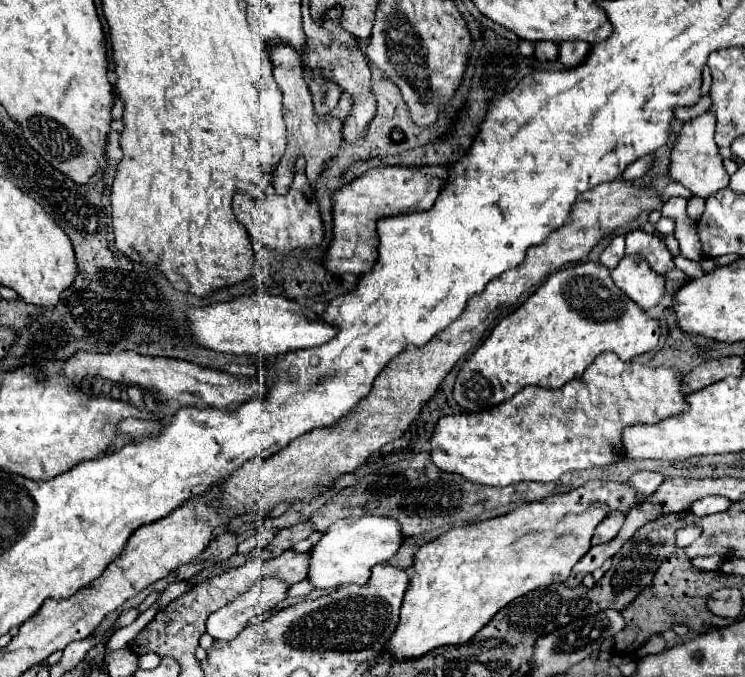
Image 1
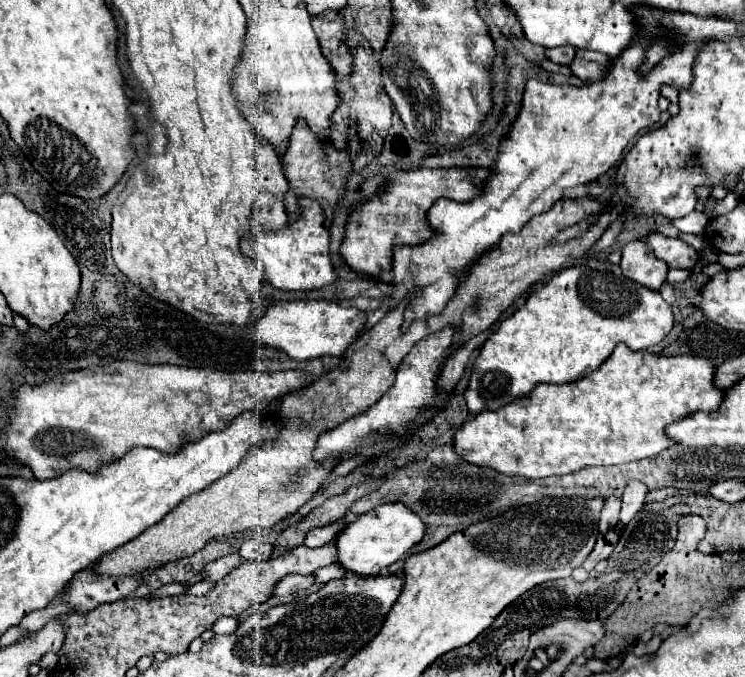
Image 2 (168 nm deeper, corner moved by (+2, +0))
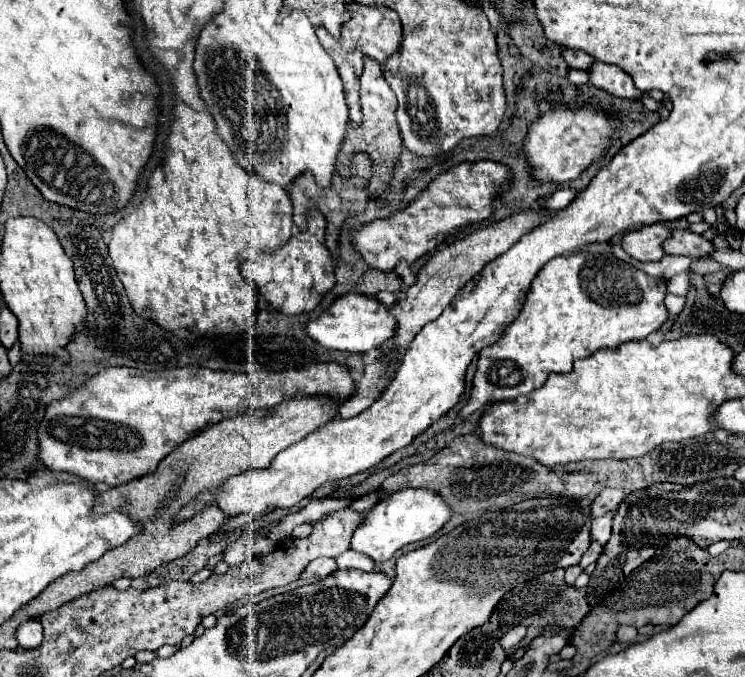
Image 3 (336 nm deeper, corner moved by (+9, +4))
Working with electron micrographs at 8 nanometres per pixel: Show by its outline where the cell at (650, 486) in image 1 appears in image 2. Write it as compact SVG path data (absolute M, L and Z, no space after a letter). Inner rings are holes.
M631 481L627 487L625 487L625 493L623 493L623 507L621 507L621 515L619 515L619 523L615 527L625 527L633 515L643 507L645 503L645 495L647 495L647 487L639 481Z

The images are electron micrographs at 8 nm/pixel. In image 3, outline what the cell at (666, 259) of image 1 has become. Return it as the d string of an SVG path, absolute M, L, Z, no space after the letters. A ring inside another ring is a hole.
M672 231L672 235L664 241L666 255L688 255L688 257L704 257L714 251L712 243L702 235L690 231Z

